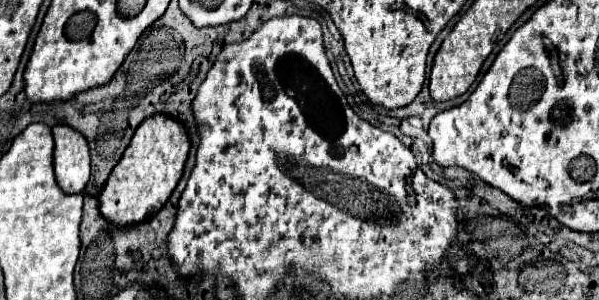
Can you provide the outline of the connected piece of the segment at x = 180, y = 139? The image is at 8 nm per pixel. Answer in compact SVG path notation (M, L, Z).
M162 112L146 118L134 132L130 146L100 192L100 210L104 218L118 222L118 226L132 226L134 222L144 222L154 216L182 178L190 146L188 130L180 120Z

